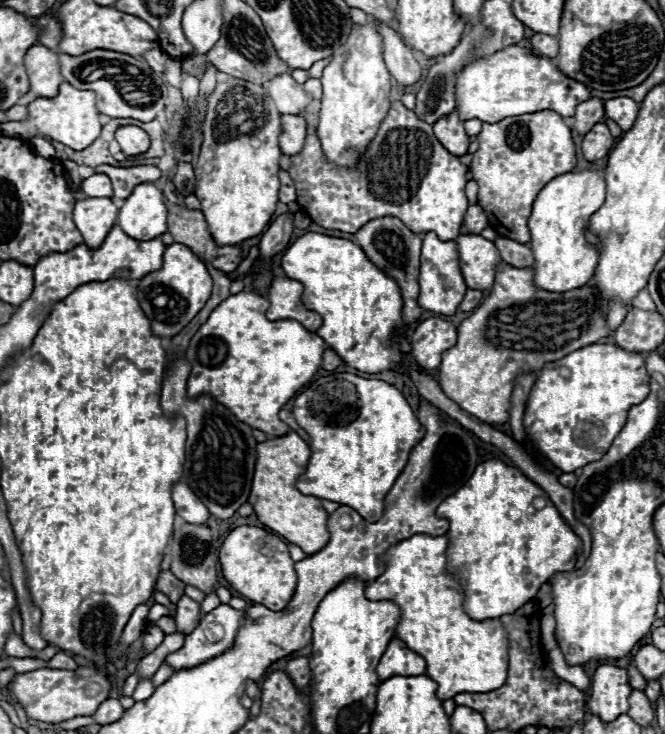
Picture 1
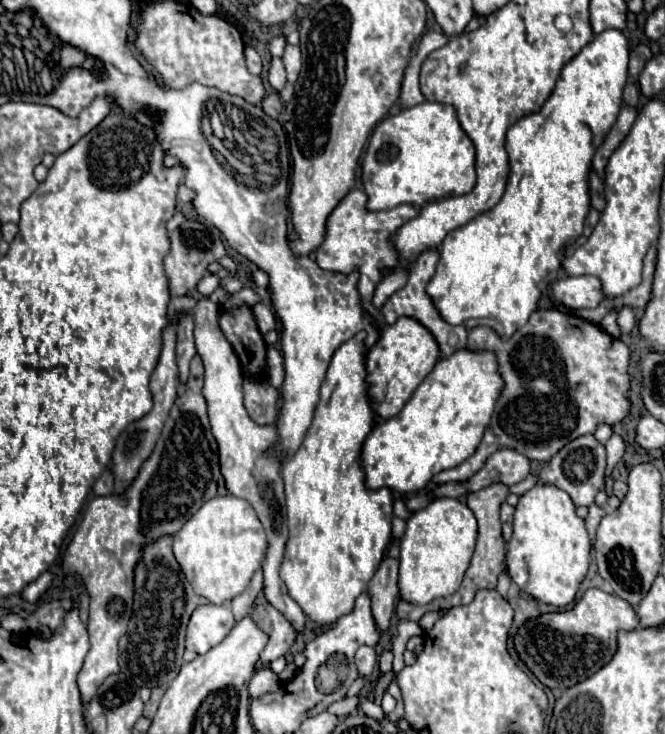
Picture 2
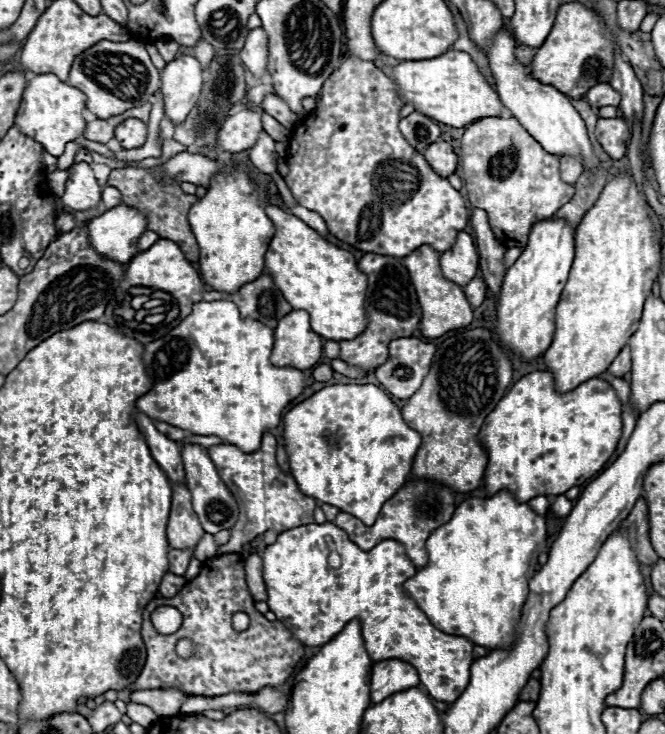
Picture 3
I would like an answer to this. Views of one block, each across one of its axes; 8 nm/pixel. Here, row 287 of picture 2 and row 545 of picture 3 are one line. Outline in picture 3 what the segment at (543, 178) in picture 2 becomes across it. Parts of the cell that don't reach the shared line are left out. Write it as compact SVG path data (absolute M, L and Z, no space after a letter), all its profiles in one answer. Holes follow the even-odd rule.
M500 490L492 496L486 496L486 498L478 498L478 496L472 496L472 498L466 498L454 512L454 516L450 518L450 522L446 522L444 526L436 528L428 542L426 542L426 548L428 548L428 564L424 568L418 570L416 576L412 576L410 580L404 582L404 588L408 592L410 598L416 600L416 604L426 612L426 616L430 618L430 622L440 628L442 632L446 634L456 634L456 636L466 636L470 638L474 644L478 646L486 646L490 650L494 648L508 648L512 642L514 642L514 628L516 628L516 622L520 620L520 610L522 610L522 604L526 602L526 596L528 596L528 580L530 580L530 572L532 572L532 566L536 564L536 558L538 554L544 552L546 548L546 518L536 514L528 504L520 504L512 492L508 490Z

